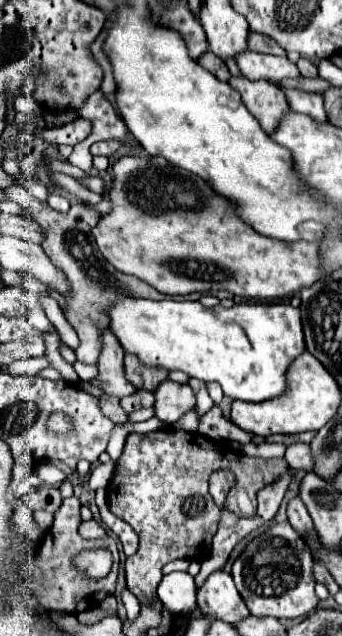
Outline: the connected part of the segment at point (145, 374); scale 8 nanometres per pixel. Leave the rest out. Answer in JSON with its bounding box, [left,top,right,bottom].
[125,354,167,388]

